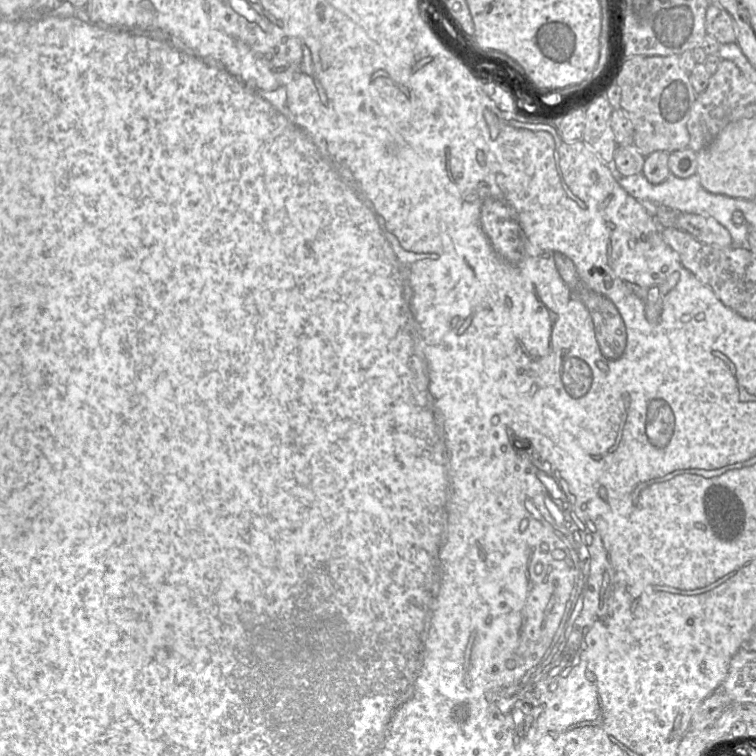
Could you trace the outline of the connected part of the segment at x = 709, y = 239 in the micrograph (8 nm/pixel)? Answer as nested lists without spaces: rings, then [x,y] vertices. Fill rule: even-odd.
[[[681,212],[676,229],[688,233],[698,241],[711,245],[733,246],[732,238],[726,228],[713,218]]]

